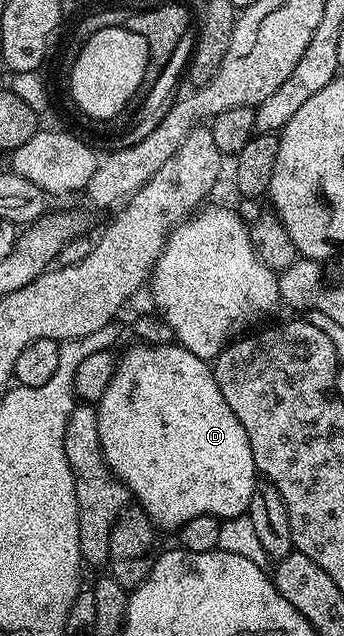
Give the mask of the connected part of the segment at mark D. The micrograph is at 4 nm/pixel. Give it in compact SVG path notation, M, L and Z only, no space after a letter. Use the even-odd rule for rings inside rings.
M140 342L136 346L119 357L114 374L95 405L98 438L108 471L128 487L135 503L160 530L178 530L190 518L199 516L245 515L258 483L254 454L242 422L234 418L234 410L230 410L226 398L222 398L222 390L218 390L211 363L175 342Z

